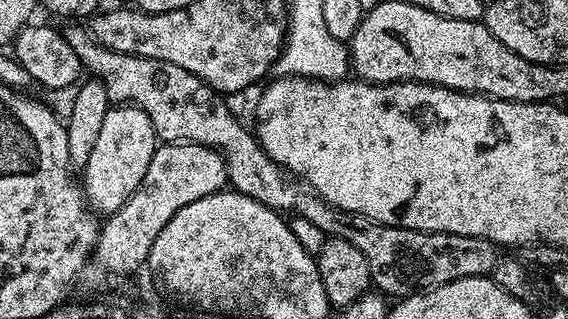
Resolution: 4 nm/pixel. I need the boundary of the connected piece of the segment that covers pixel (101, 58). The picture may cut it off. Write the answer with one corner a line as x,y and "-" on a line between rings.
69,23
64,26
65,38
75,47
75,55
79,55
82,66
89,69
94,78
104,82
106,93
110,102
123,105
136,105
151,119
151,127
155,127
158,138
165,143
188,143
191,145
206,145
208,149
218,150
225,158
225,170
227,181
234,190
251,199
265,204
268,208
280,211
285,215
296,215
315,223
319,231
323,231
326,237
338,237
347,239
354,247
363,251
363,259
367,259
369,271
372,274
371,281
382,294
393,299
409,297
412,293
426,293
440,285
451,283
455,279
464,277
483,277
492,274
499,258
498,246
487,239
479,239
471,235
451,235
450,233
428,233
418,229
400,229
397,225
384,225
378,221
372,221
351,211
337,209
328,205
323,197
310,191
292,173
285,172
277,162
272,161
261,149
261,143
252,132
245,130
245,125
229,110
229,105
224,96
218,90
200,81
191,71
183,71
183,67
175,67
175,63
167,63
159,59
147,59
120,53
114,49
108,49
93,38
93,34
81,23

